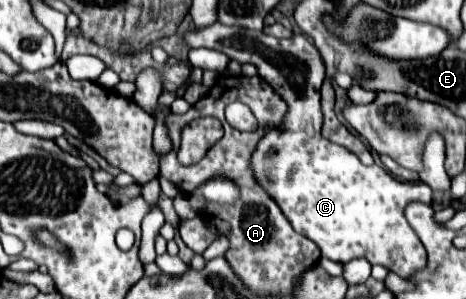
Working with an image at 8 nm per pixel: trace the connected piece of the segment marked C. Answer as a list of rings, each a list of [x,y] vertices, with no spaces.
[[[213,22],[211,26],[205,28],[185,30],[183,40],[189,48],[213,48],[241,64],[253,62],[259,70],[259,76],[265,82],[269,82],[289,104],[289,114],[285,122],[279,128],[269,130],[261,138],[253,154],[255,178],[281,206],[291,226],[321,248],[323,258],[341,264],[353,258],[367,258],[371,264],[381,264],[387,270],[399,274],[401,278],[409,278],[415,270],[425,266],[427,262],[425,248],[419,242],[415,230],[409,226],[405,218],[405,208],[411,202],[423,202],[431,206],[433,190],[423,182],[401,182],[377,164],[363,166],[363,162],[359,162],[359,158],[355,158],[355,154],[351,154],[347,148],[331,144],[321,136],[323,114],[319,106],[319,90],[325,78],[325,62],[315,44],[305,34],[293,34],[291,38],[277,40],[273,36],[267,36],[263,30],[243,30],[239,26],[223,26],[221,22]]]

